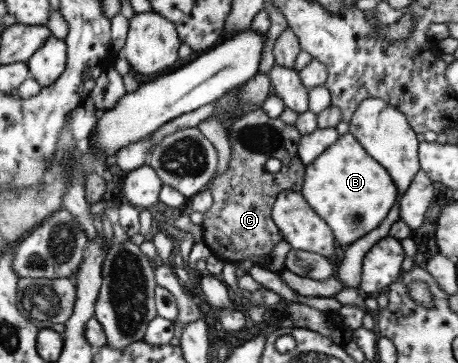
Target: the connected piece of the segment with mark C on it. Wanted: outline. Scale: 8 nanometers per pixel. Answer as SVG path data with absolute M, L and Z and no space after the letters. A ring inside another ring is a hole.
M260 107L241 114L232 120L230 129L226 130L229 142L229 158L227 168L221 175L214 176L206 185L205 193L212 198L212 204L206 213L202 214L201 238L209 252L224 262L249 260L254 265L266 266L272 248L276 246L279 239L282 239L281 231L273 223L270 213L272 203L276 196L283 190L299 191L304 177L305 167L297 158L297 144L301 135L294 128L294 125L282 122L278 117L270 118ZM269 158L276 158L282 167L276 174L265 171L265 162ZM232 166L240 166L245 172L230 172Z

